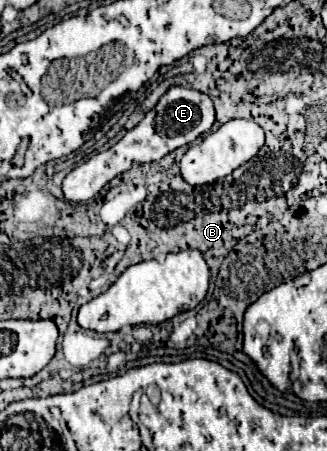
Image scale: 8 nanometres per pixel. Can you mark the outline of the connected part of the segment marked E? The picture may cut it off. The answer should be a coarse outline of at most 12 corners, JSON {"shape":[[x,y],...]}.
{"shape":[[172,86],[122,140],[70,170],[64,198],[86,202],[132,168],[194,142],[212,100]]}

